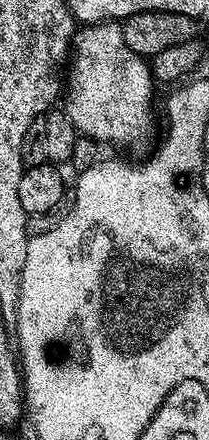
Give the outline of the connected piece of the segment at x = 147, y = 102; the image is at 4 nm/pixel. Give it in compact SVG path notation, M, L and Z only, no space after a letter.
M101 21L97 25L83 25L76 32L65 85L65 112L76 134L100 143L116 141L119 145L131 145L150 131L151 96L157 82L151 75L148 58L125 47L122 24Z

